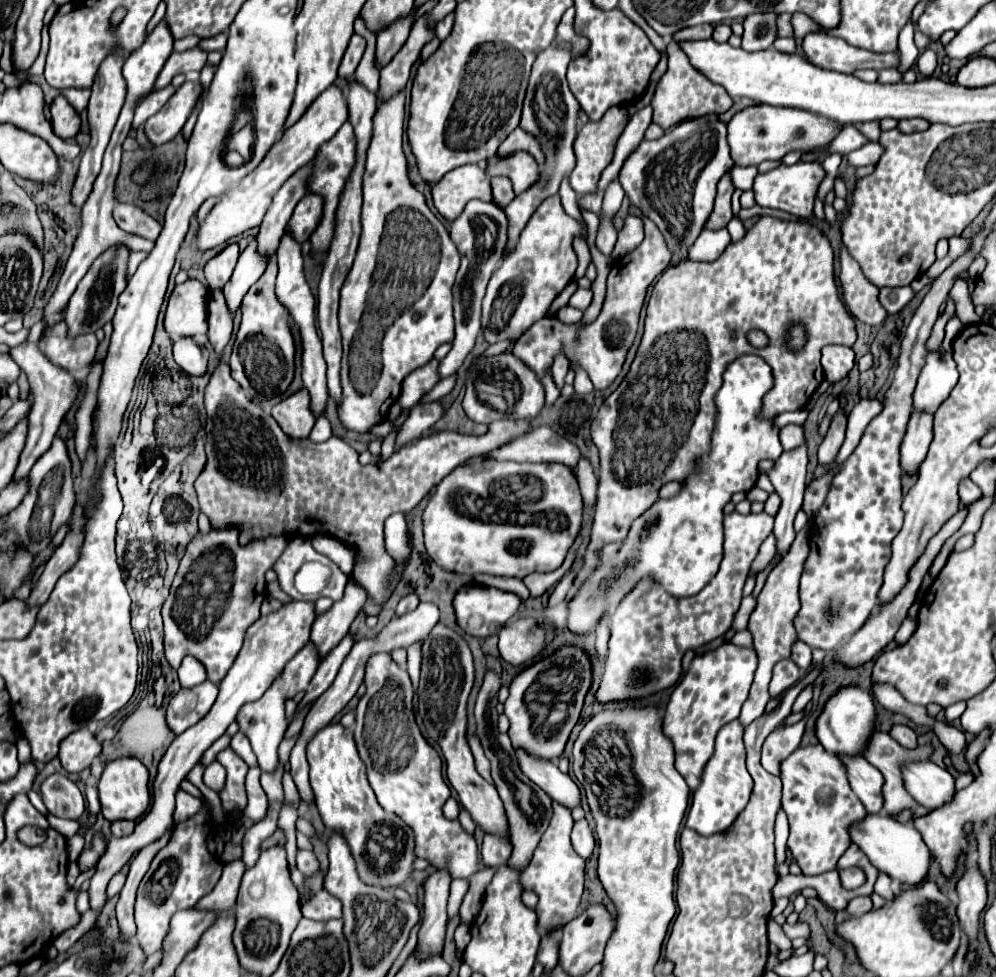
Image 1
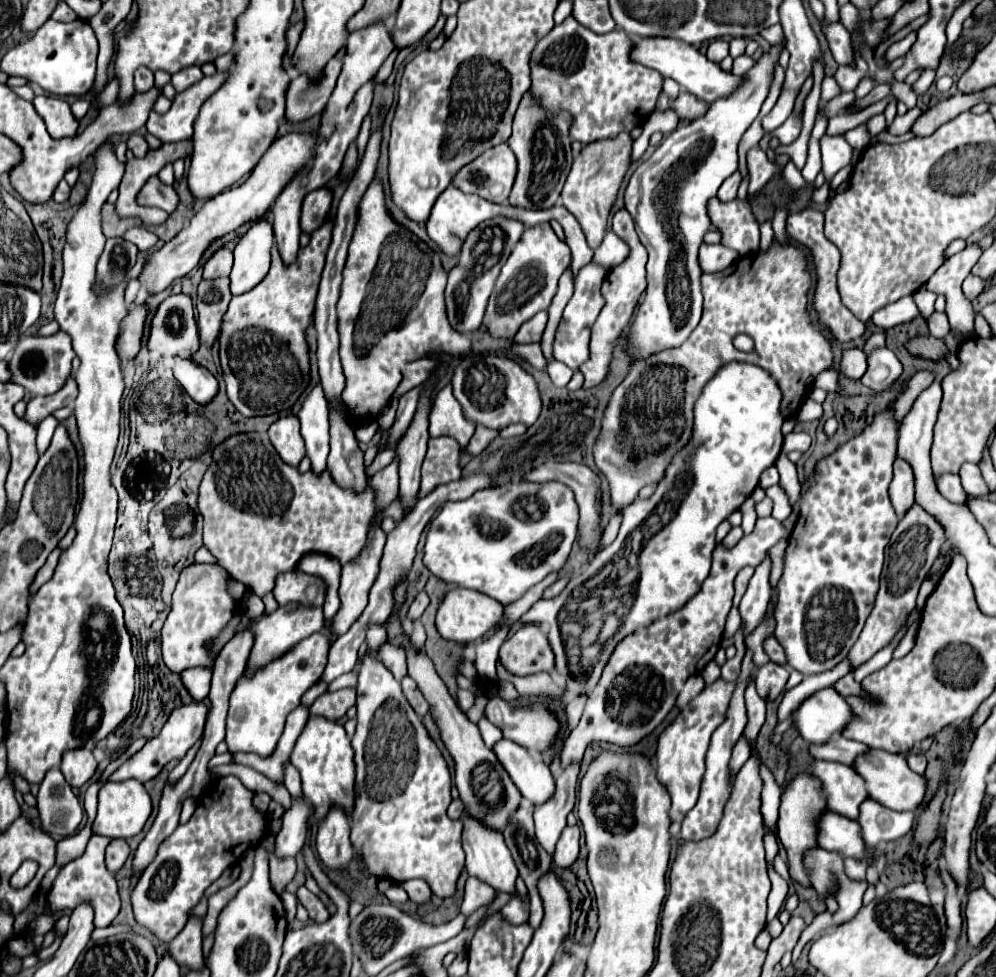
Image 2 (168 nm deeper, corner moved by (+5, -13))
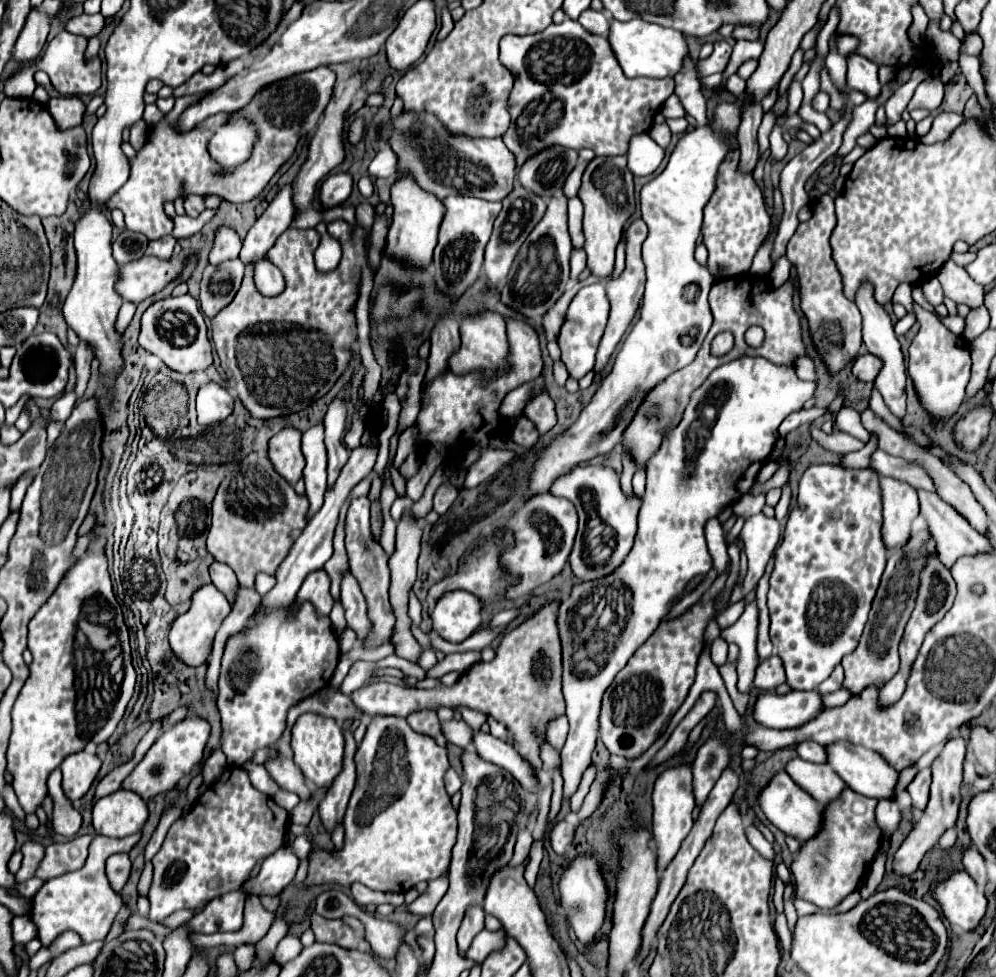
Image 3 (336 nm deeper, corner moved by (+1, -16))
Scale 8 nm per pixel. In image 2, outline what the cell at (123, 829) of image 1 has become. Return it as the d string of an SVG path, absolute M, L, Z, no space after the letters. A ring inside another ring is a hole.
M113 839L109 845L107 845L107 851L105 851L105 861L107 861L107 869L111 873L115 873L117 869L121 869L121 865L127 861L131 849L127 845L125 839Z

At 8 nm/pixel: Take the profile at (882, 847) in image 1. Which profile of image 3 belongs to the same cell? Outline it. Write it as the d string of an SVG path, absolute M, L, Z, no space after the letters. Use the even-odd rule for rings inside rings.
M777 772L769 780L769 784L759 792L757 802L761 812L767 816L767 820L787 836L799 840L807 840L809 836L815 836L821 820L821 804L817 804L811 796L807 796L807 792L801 792L801 788L797 788L797 784L793 784L793 780L785 772Z

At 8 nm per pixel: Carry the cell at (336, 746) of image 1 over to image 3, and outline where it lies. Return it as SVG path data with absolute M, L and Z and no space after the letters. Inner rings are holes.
M301 714L291 728L291 750L293 750L293 760L301 768L303 776L313 782L315 786L329 786L329 780L341 772L341 756L343 756L343 736L341 736L341 726L327 716L321 714Z

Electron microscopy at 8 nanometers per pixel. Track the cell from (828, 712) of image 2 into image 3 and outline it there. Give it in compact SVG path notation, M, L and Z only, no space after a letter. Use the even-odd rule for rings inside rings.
M761 692L753 704L753 718L767 728L797 728L821 714L821 696L817 692L787 692L783 696Z

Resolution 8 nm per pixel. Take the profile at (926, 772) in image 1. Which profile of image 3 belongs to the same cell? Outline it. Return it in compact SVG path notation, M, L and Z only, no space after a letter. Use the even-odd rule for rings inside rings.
M831 742L825 746L827 752L827 764L839 774L839 778L847 784L847 788L851 788L857 794L869 796L869 798L889 798L893 794L893 786L897 784L899 774L889 768L889 764L885 764L883 756L879 756L877 752L869 752L865 746L857 746L857 744L849 744L849 742Z

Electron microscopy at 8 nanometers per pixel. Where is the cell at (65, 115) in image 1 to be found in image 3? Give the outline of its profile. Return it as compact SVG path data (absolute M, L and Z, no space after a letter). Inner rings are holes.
M67 96L67 98L51 98L47 102L49 112L61 124L61 128L73 128L81 124L83 114L85 114L85 104L77 96Z

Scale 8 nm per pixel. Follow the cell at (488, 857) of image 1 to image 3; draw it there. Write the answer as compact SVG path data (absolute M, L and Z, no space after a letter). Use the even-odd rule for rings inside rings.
M469 908L469 912L465 914L465 920L463 920L463 924L459 928L459 934L457 934L457 946L459 946L459 956L461 958L469 950L473 938L483 930L483 918L485 918L483 908Z

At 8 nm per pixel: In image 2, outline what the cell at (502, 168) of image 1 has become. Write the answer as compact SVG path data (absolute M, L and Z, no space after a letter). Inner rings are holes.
M497 145L497 149L489 149L477 157L477 161L465 165L457 175L457 185L465 193L479 195L493 203L505 203L513 189L517 177L517 159L509 145Z

